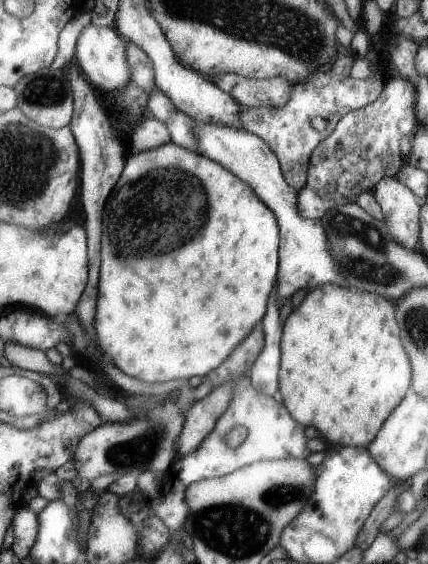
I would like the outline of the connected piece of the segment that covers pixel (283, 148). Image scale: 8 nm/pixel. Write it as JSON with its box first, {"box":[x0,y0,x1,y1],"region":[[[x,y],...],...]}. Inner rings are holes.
{"box":[240,48,385,193],"region":[[[371,48],[364,57],[371,66],[369,77],[338,78],[330,71],[316,71],[304,82],[292,85],[289,101],[280,108],[245,108],[242,107],[240,120],[246,132],[264,139],[280,160],[284,178],[287,183],[299,193],[305,187],[308,179],[308,169],[311,163],[312,151],[336,129],[340,119],[350,111],[359,110],[363,106],[380,97],[384,90],[385,78],[382,76],[382,60],[379,51]],[[321,116],[327,121],[327,128],[318,132],[311,126],[311,119]]]}

